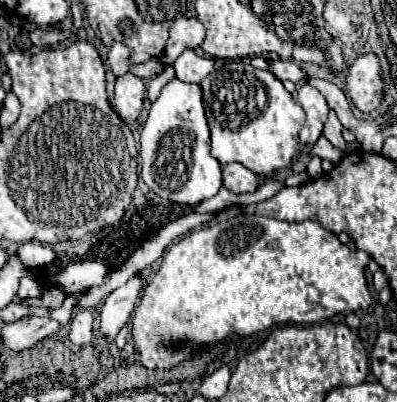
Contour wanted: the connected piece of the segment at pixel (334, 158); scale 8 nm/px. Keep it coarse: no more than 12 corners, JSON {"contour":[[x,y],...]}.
{"contour":[[324,136],[318,138],[312,154],[332,164],[344,158]]}

